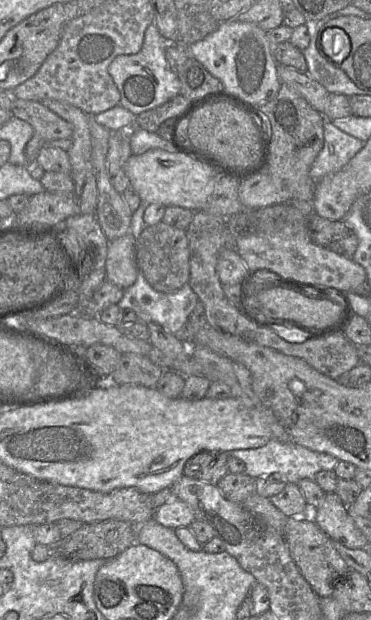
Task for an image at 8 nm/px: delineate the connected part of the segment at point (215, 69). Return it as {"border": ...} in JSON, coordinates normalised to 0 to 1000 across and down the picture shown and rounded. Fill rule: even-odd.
{"border":[[[633,29],[596,35],[577,52],[512,73],[499,84],[504,94],[526,94],[569,121],[596,131],[598,147],[698,173],[741,158],[757,139],[733,76],[720,52],[682,37]]]}

